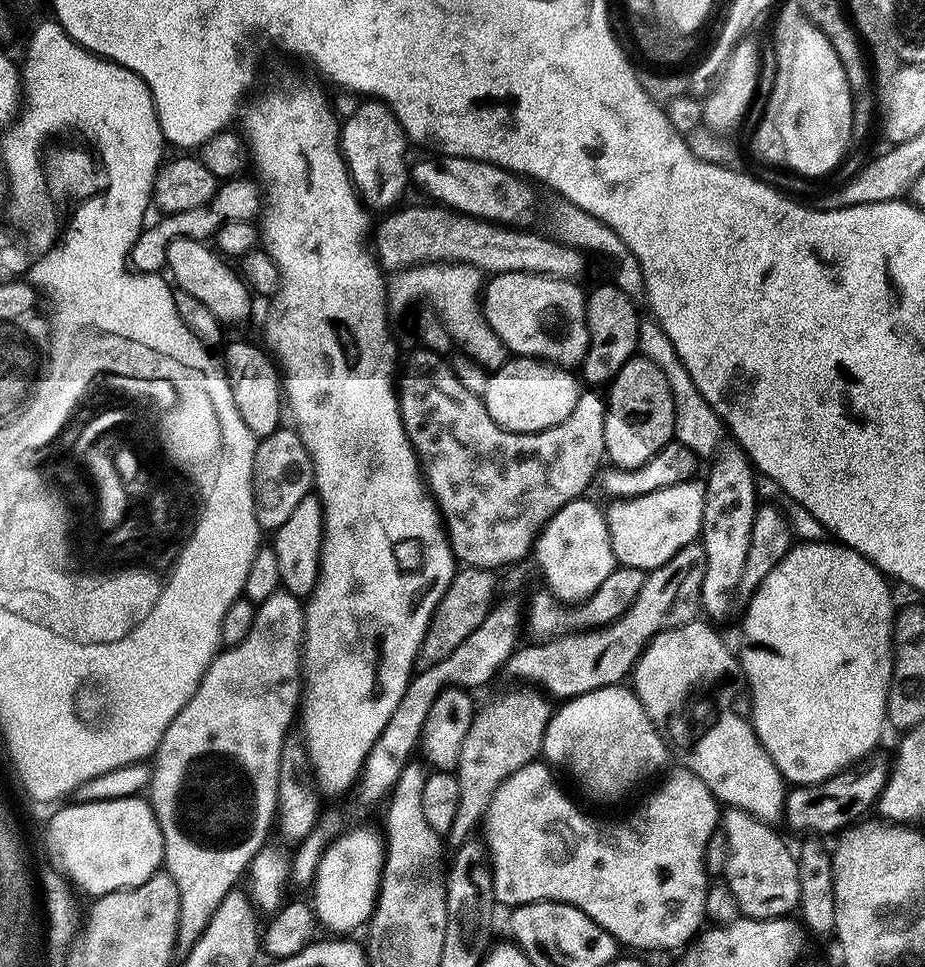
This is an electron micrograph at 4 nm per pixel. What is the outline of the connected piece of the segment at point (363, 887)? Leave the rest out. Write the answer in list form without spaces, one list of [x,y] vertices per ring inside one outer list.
[[[352,828],[349,832],[341,831],[320,857],[320,865],[316,867],[316,877],[311,885],[310,903],[313,913],[321,925],[329,928],[332,934],[352,934],[356,927],[367,925],[376,902],[376,893],[380,886],[381,867],[383,864],[384,842],[379,831],[372,828]]]

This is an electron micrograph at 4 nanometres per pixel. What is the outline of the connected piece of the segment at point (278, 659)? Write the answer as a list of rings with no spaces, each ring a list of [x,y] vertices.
[[[277,590],[272,592],[260,604],[248,633],[237,642],[233,648],[225,647],[217,655],[212,664],[204,671],[204,677],[200,679],[200,685],[194,690],[194,694],[182,706],[182,710],[170,722],[162,742],[154,753],[152,764],[152,783],[150,785],[150,803],[152,811],[156,813],[156,821],[160,827],[160,833],[164,839],[164,863],[163,867],[174,878],[174,886],[178,886],[178,898],[180,899],[180,913],[176,922],[176,944],[187,950],[192,943],[206,930],[214,910],[226,898],[226,894],[237,887],[236,879],[241,879],[250,861],[256,852],[265,847],[268,836],[268,827],[271,829],[276,815],[276,791],[278,790],[278,770],[280,769],[280,755],[284,739],[290,735],[288,728],[292,724],[292,715],[297,715],[298,705],[302,700],[302,649],[304,646],[304,604],[294,594]]]

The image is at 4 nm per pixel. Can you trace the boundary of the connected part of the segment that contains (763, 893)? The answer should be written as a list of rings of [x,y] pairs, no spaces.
[[[725,807],[722,812],[722,831],[724,841],[728,849],[726,850],[726,860],[722,880],[727,885],[730,894],[734,898],[739,911],[754,919],[774,919],[776,917],[787,917],[795,913],[799,906],[799,884],[798,866],[793,849],[788,849],[784,845],[784,840],[775,832],[771,823],[759,820],[756,816],[751,816],[746,810],[741,808]]]

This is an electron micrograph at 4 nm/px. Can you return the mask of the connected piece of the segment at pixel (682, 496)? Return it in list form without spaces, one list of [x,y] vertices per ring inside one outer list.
[[[693,478],[682,483],[676,483],[670,487],[664,487],[652,493],[635,496],[633,498],[615,499],[608,506],[606,515],[608,518],[608,529],[611,534],[611,546],[614,550],[617,563],[649,572],[658,566],[664,565],[680,550],[688,544],[693,544],[701,535],[702,518],[704,512],[705,483]]]

